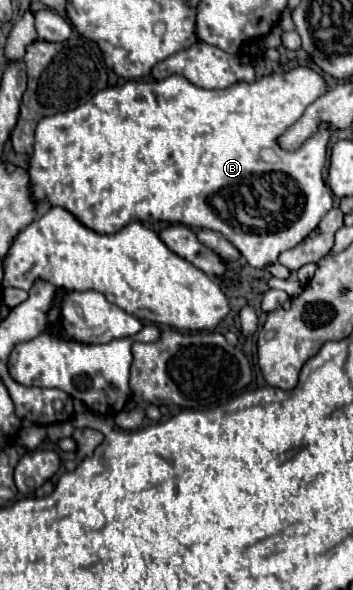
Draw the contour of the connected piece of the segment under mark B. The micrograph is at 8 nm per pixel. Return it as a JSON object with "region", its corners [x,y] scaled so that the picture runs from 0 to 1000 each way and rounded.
{"region":[[[841,112],[830,119],[813,119],[802,125],[756,125],[739,129],[734,136],[717,139],[666,139],[649,149],[632,153],[581,153],[581,149],[558,149],[552,142],[541,142],[524,129],[479,129],[467,136],[377,136],[360,139],[348,146],[326,146],[326,149],[297,149],[286,156],[275,156],[252,173],[229,176],[212,186],[195,186],[184,193],[156,193],[156,197],[133,197],[127,203],[116,203],[105,210],[99,220],[99,258],[88,264],[88,278],[82,278],[82,298],[93,308],[93,339],[110,346],[110,356],[139,349],[178,349],[190,353],[224,376],[235,376],[246,386],[280,393],[280,397],[320,397],[337,393],[354,380],[365,380],[382,366],[399,376],[479,376],[479,380],[524,380],[541,386],[592,386],[609,390],[620,397],[632,397],[683,431],[688,437],[722,451],[722,454],[745,454],[762,458],[779,471],[819,471],[819,458],[796,447],[785,447],[785,434],[807,424],[836,420],[847,410],[858,410],[875,393],[887,386],[904,383],[909,369],[938,356],[943,349],[943,332],[938,322],[926,319],[921,305],[915,305],[915,285],[926,275],[926,244],[932,244],[932,210],[909,210],[904,220],[870,234],[858,241],[853,251],[819,258],[802,254],[785,241],[785,234],[796,227],[807,227],[807,220],[819,214],[830,214],[853,193],[864,190],[864,183],[875,176],[887,176],[904,163],[915,163],[926,156],[926,139],[915,136],[915,129],[881,115],[864,112]]]}

